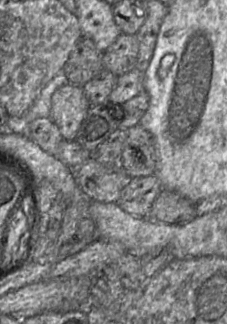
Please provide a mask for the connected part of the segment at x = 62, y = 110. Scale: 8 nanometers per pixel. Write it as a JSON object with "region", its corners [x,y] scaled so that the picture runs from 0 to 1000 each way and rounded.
{"region":[[[295,256],[225,299],[220,364],[264,401],[282,432],[326,435],[396,330],[352,265]]]}

